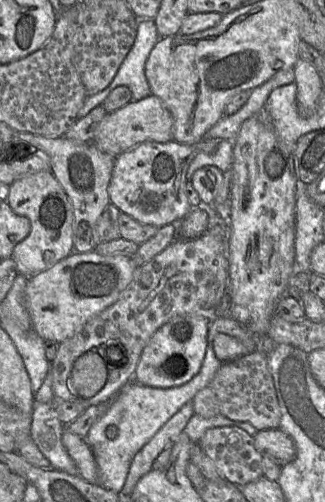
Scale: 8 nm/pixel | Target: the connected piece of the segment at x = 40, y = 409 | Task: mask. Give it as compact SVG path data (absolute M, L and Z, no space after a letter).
M57 401L35 403L30 436L55 470L79 475L78 468L62 444L64 425L58 418Z

